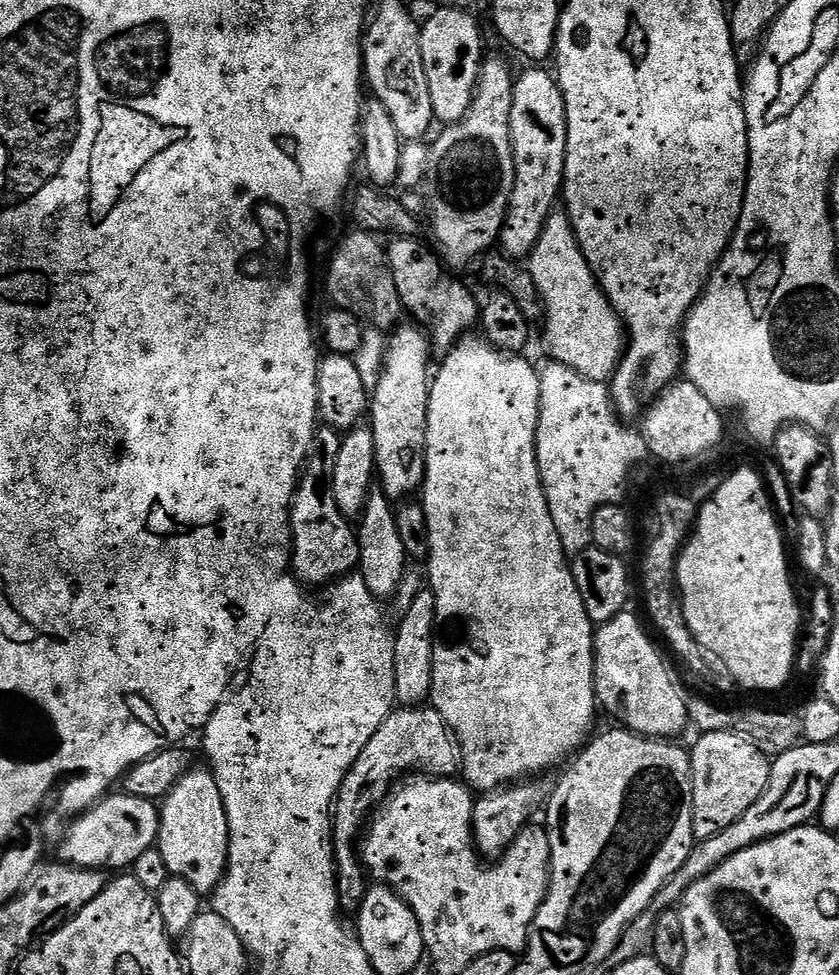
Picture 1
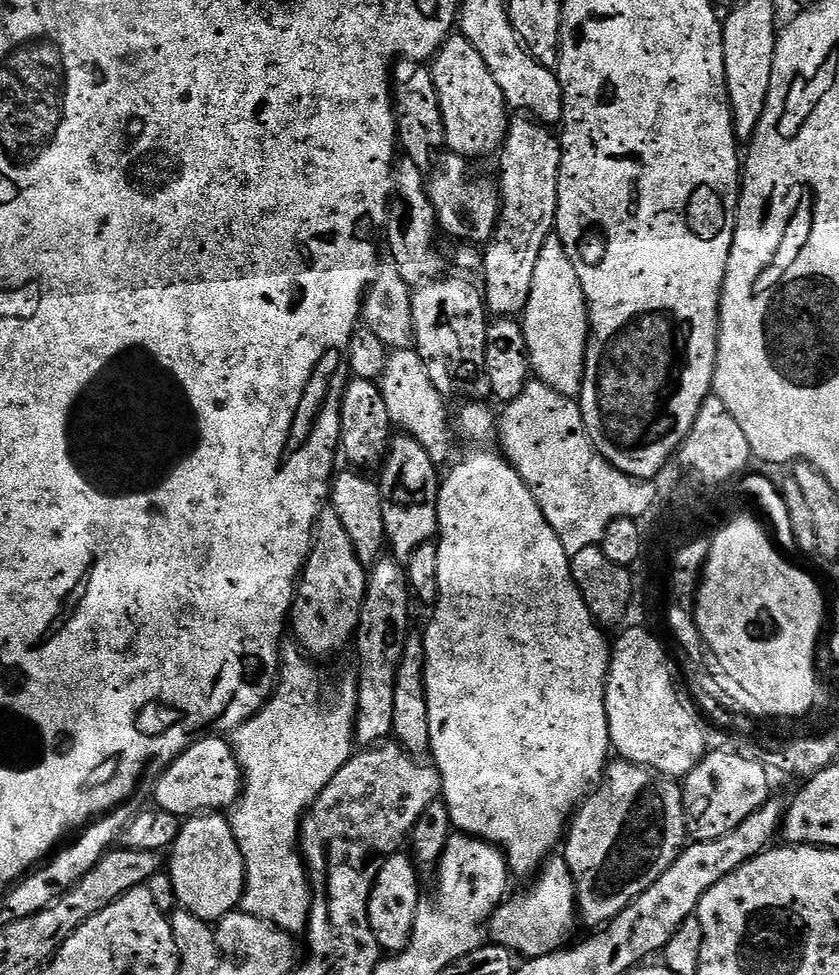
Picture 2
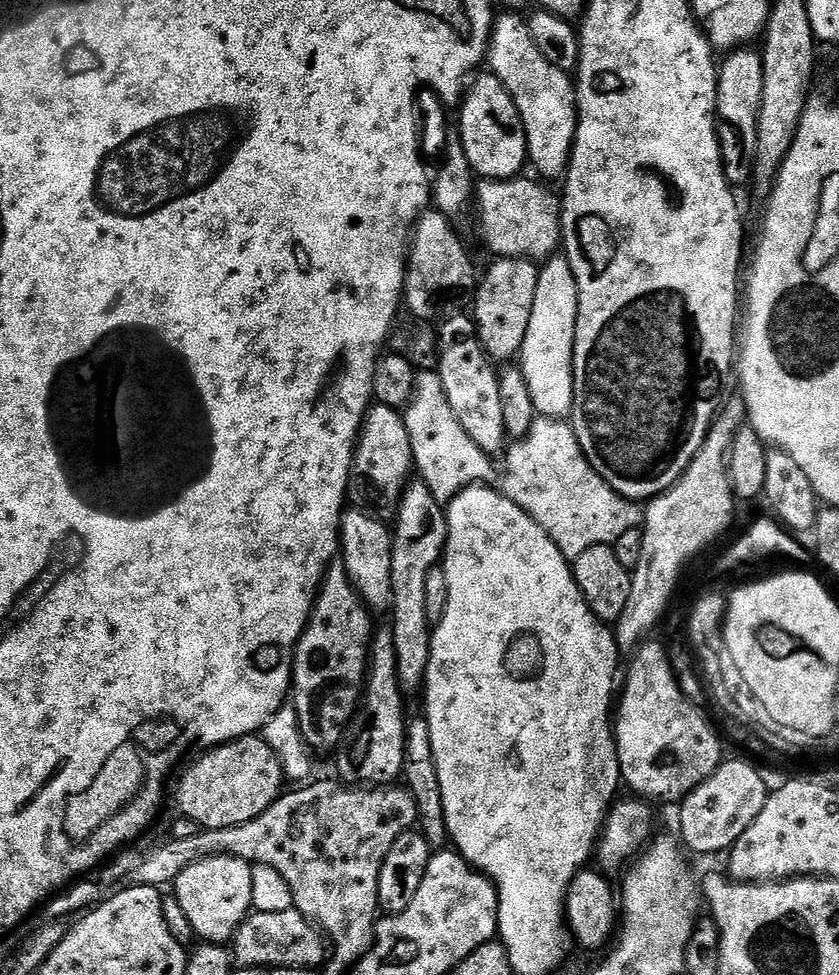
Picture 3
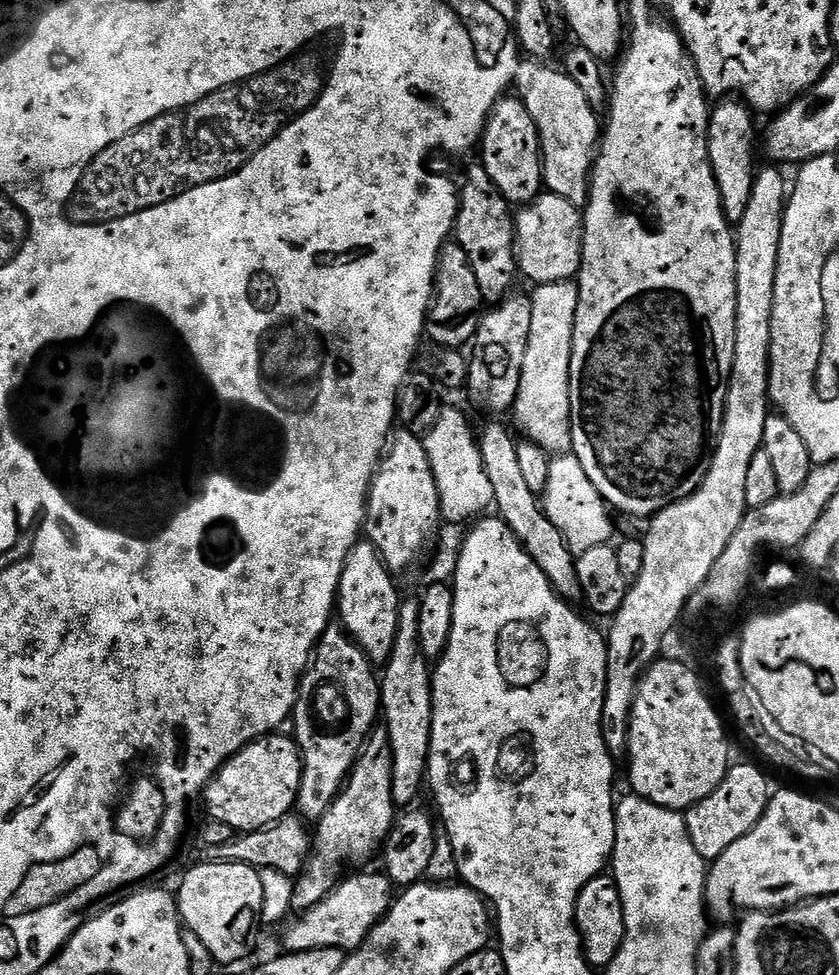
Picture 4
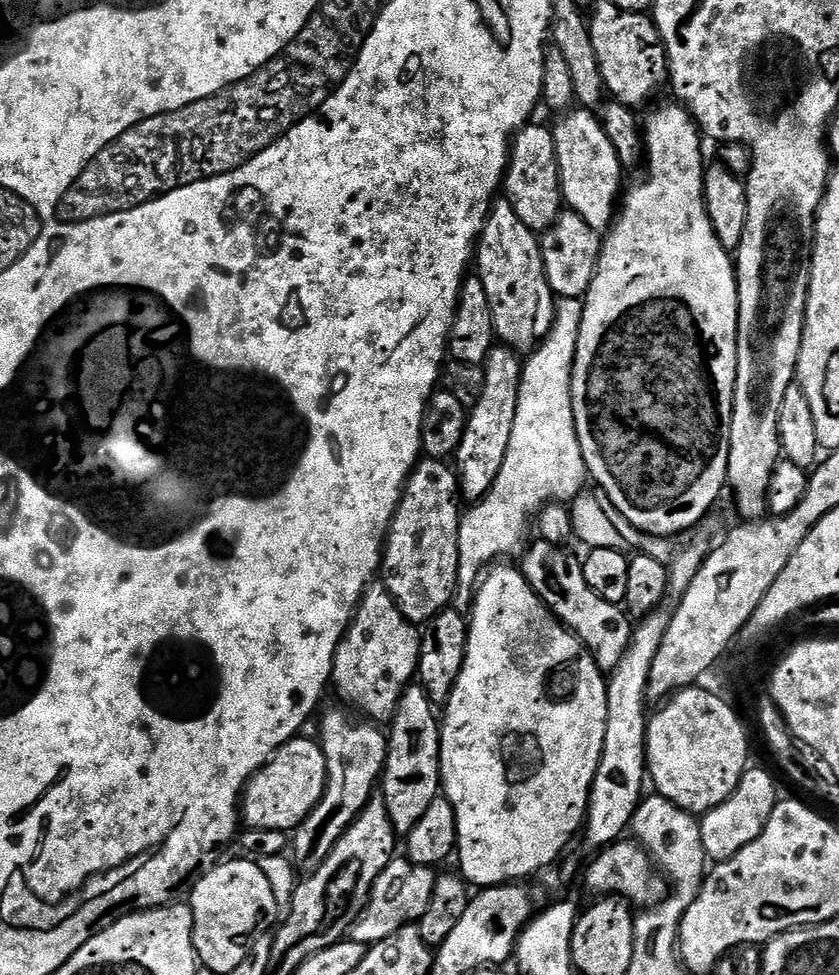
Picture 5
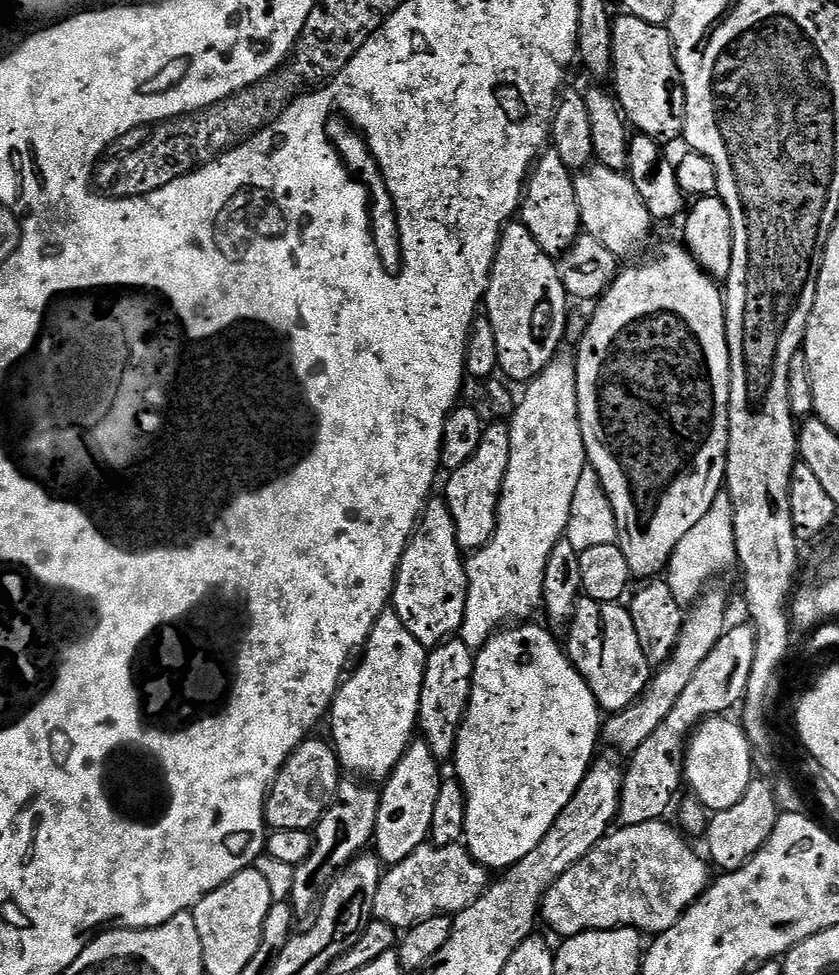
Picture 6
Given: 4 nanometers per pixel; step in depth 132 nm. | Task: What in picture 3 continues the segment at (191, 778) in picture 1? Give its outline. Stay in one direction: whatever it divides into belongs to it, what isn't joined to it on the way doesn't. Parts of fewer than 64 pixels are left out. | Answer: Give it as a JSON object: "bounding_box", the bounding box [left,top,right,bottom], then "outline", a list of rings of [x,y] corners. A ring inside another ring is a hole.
{"bounding_box":[174,856,253,945],"outline":[[[212,856],[194,866],[186,866],[178,874],[174,895],[201,941],[227,945],[253,911],[252,869],[253,865],[233,856]]]}

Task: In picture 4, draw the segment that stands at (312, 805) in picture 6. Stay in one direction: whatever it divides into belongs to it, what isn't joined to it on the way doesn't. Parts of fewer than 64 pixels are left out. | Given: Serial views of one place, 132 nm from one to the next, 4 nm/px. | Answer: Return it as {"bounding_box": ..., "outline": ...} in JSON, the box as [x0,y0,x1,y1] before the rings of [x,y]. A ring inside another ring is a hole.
{"bounding_box":[202,734,304,833],"outline":[[[269,734],[247,744],[238,754],[228,757],[208,781],[202,801],[217,825],[236,828],[237,833],[256,832],[284,819],[296,808],[302,782],[304,757],[291,735]]]}

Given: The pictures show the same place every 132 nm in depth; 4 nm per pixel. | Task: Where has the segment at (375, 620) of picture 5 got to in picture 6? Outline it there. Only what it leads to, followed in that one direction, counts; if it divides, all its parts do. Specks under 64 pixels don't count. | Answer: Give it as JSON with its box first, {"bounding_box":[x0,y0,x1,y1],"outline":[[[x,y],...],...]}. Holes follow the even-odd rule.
{"bounding_box":[330,610,428,782],"outline":[[[385,610],[378,622],[374,622],[362,655],[360,665],[351,669],[332,699],[330,743],[340,759],[341,769],[348,771],[349,768],[353,777],[368,782],[383,782],[417,735],[428,652],[418,638],[402,626],[402,618],[398,618],[396,612]]]}

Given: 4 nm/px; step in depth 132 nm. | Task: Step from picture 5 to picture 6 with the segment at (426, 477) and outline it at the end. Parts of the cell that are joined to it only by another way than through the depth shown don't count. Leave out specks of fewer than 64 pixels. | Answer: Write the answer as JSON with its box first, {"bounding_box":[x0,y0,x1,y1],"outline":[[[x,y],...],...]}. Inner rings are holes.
{"bounding_box":[391,499,468,650],"outline":[[[429,499],[415,532],[408,540],[400,565],[396,567],[391,611],[402,618],[402,626],[406,626],[406,630],[418,638],[425,650],[431,650],[459,633],[462,618],[466,614],[467,593],[468,570],[462,549],[458,546],[454,518],[443,499]]]}

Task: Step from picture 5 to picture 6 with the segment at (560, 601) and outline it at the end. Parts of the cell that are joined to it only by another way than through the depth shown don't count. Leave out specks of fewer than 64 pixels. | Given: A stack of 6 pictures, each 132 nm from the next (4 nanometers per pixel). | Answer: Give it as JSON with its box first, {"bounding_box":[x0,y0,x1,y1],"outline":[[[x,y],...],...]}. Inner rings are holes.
{"bounding_box":[567,598,654,713],"outline":[[[587,598],[577,600],[576,613],[572,615],[571,624],[567,625],[567,632],[568,657],[605,713],[626,710],[626,706],[633,704],[648,689],[654,668],[646,662],[646,654],[642,654],[638,633],[634,631],[634,618],[623,603],[611,604]]]}

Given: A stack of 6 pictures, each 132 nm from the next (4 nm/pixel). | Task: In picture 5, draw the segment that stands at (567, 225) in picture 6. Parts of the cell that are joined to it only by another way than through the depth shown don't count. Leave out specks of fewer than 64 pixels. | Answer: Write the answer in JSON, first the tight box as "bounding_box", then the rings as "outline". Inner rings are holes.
{"bounding_box":[503,122,562,234],"outline":[[[529,122],[512,138],[508,170],[504,173],[503,195],[514,206],[514,214],[531,232],[543,234],[562,211],[558,154],[554,146],[552,128]]]}

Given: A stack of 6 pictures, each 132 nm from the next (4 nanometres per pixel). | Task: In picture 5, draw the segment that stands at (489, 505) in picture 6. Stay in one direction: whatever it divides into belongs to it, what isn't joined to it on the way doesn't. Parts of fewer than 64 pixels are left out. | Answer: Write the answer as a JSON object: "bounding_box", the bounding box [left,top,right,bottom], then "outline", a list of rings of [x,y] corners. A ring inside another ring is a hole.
{"bounding_box":[454,346,522,502],"outline":[[[507,346],[493,347],[484,361],[484,385],[478,402],[471,408],[462,434],[462,442],[454,457],[454,468],[458,473],[458,492],[468,502],[475,502],[485,496],[502,470],[506,458],[506,446],[510,446],[510,434],[514,431],[514,414],[518,410],[520,374],[522,360]]]}

